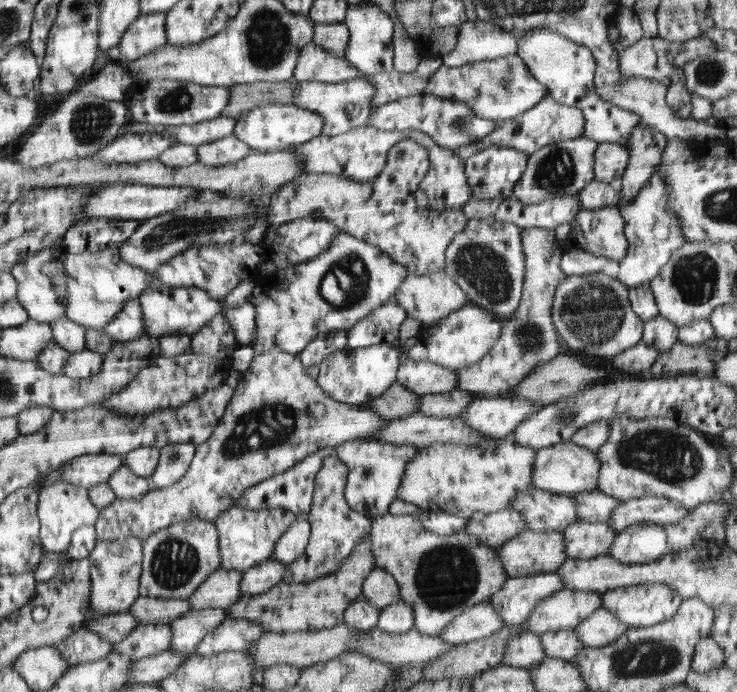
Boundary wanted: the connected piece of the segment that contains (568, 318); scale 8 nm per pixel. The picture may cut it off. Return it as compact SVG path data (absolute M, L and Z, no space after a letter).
M602 271L566 275L556 289L555 303L551 310L564 346L588 356L601 356L611 360L643 340L646 322L633 311L630 290L618 278L607 276Z

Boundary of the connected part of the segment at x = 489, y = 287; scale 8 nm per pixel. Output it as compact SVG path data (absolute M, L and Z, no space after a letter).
M494 216L471 219L448 246L442 273L458 283L472 304L506 318L512 316L520 307L524 286L526 257L520 232L519 226L500 222Z

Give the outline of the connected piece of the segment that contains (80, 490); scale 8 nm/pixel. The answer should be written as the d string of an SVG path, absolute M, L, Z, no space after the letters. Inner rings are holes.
M56 481L42 486L39 492L38 514L41 520L41 543L44 553L66 553L75 531L82 526L95 525L99 519L99 508L91 502L90 491L83 486Z

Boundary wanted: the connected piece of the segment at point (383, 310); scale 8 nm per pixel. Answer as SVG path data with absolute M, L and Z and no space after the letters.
M393 301L372 310L372 313L347 329L347 346L362 348L398 339L400 325L408 314Z

